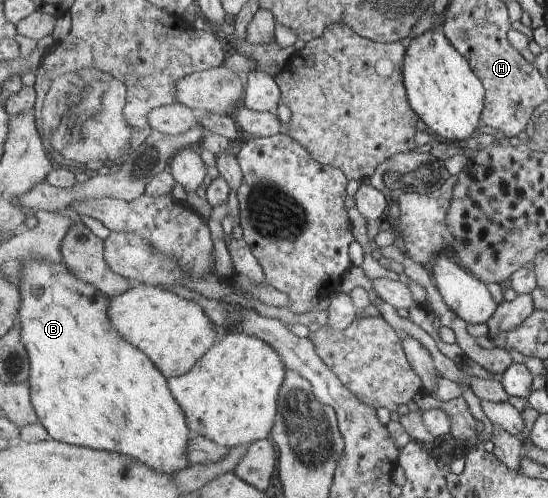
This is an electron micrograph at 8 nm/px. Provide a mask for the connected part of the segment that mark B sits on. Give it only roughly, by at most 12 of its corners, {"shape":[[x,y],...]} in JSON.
{"shape":[[64,263],[16,280],[56,441],[186,469],[169,379]]}

